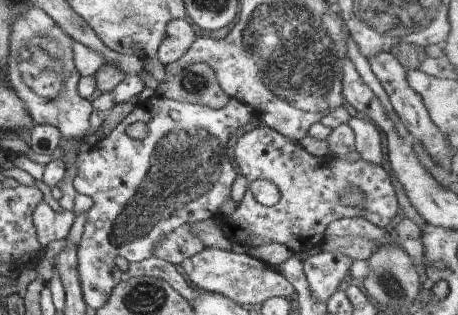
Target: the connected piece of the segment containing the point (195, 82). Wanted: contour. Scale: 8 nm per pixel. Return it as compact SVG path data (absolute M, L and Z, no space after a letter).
M205 63L183 67L156 89L155 96L182 103L197 103L220 109L230 96L221 88L212 68Z

